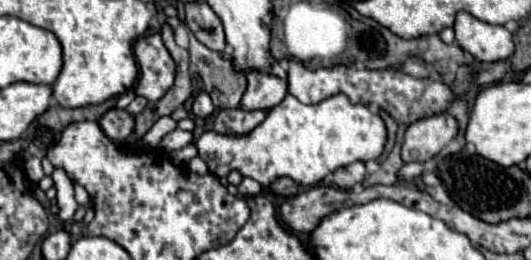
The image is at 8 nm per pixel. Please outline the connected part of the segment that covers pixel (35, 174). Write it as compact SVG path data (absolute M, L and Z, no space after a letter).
M36 157L27 159L24 163L24 173L29 180L37 184L45 176L41 160Z

